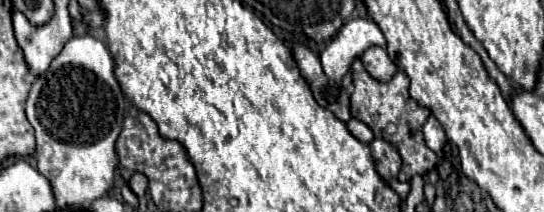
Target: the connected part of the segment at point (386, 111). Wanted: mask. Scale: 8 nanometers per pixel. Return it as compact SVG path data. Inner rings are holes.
M355 57L353 65L351 65L351 75L353 75L353 87L355 91L351 93L351 115L363 123L367 123L375 137L381 135L381 139L389 141L401 155L401 171L399 171L399 181L409 181L413 175L425 175L431 169L439 171L439 177L447 177L451 171L449 159L445 157L443 163L439 161L439 157L425 145L423 141L423 123L429 117L429 109L419 105L411 95L409 95L409 79L403 71L397 71L393 81L389 83L381 83L377 79L373 79L365 67L361 65L361 59Z

